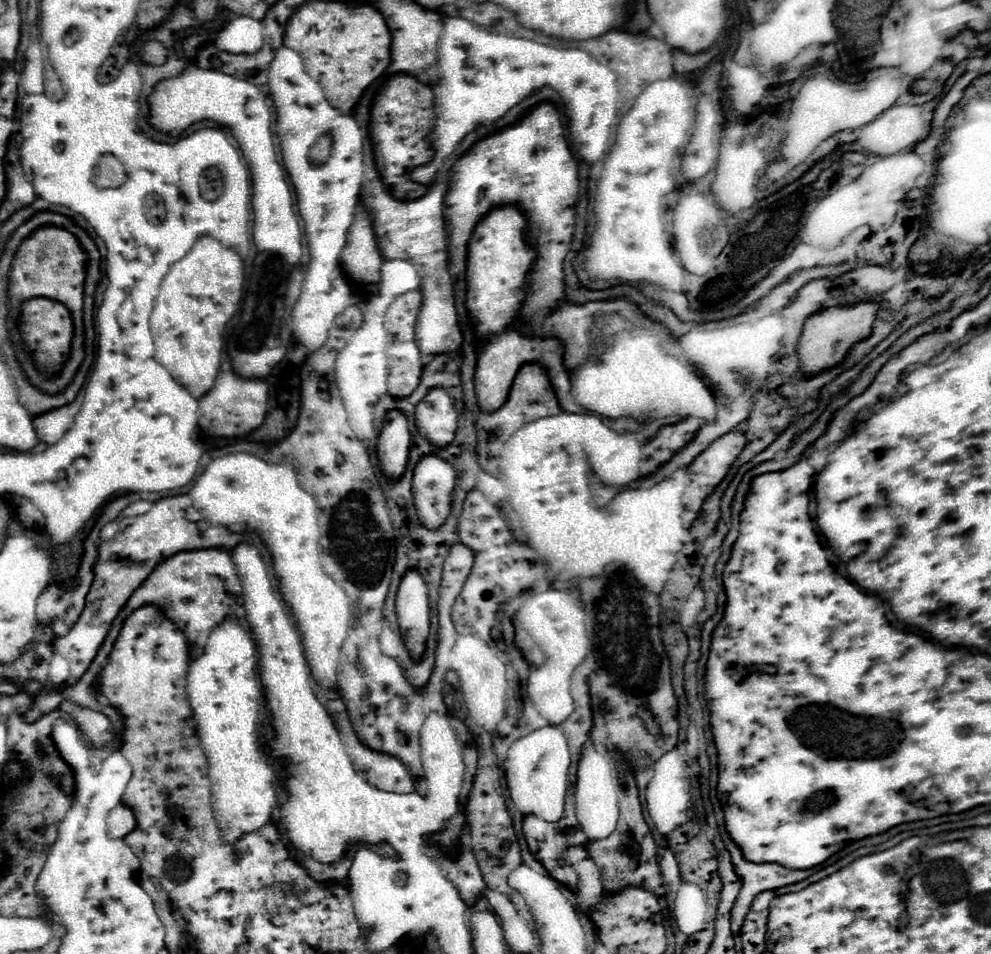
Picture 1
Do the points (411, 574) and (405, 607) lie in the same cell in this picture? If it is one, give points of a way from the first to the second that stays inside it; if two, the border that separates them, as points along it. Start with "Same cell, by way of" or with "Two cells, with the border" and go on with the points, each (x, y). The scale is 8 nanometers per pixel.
Same cell, by way of (415, 592)

